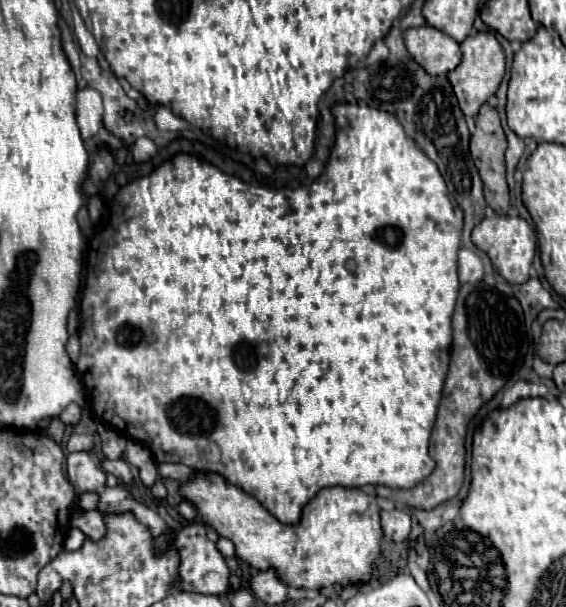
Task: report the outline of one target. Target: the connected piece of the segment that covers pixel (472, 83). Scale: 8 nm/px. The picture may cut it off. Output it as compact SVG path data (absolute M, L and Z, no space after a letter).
M478 32L476 36L468 36L462 44L462 62L448 74L450 84L454 88L454 94L458 98L460 110L466 116L476 116L480 106L492 96L496 94L504 72L506 72L506 58L504 58L504 50L500 46L500 42L496 40L496 36L492 32Z

